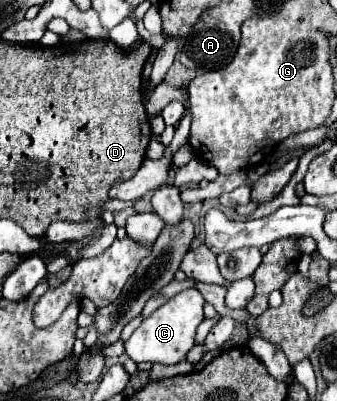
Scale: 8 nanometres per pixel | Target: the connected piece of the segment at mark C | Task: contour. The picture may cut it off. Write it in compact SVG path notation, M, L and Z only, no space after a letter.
M189 288L179 292L167 304L157 308L151 316L143 320L143 324L131 334L129 342L125 342L125 350L135 362L159 362L159 364L177 364L185 360L185 354L195 344L195 330L203 322L203 306L205 300L199 290Z

